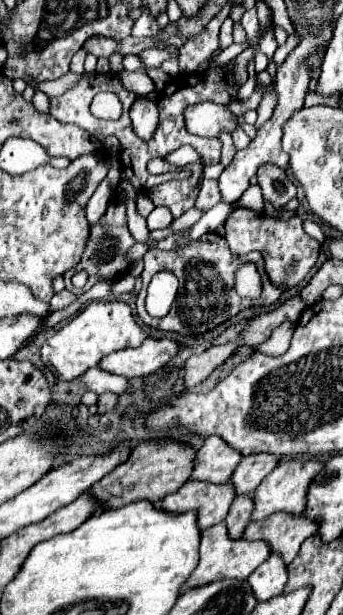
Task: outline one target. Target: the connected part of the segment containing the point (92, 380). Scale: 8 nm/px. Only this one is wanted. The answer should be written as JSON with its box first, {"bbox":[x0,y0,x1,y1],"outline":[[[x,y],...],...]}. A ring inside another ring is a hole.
{"bbox":[84,368,128,396],"outline":[[[98,368],[88,370],[84,374],[84,380],[86,380],[88,388],[90,390],[96,390],[98,394],[112,392],[121,396],[126,393],[126,388],[128,388],[128,380],[126,378],[118,378],[118,376],[106,374],[104,370],[98,370]]]}

